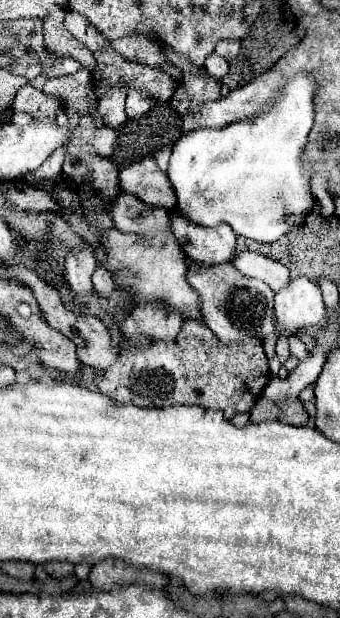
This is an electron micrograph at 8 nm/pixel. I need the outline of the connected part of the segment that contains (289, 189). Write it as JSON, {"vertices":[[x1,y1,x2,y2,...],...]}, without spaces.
{"vertices":[[300,72,288,80,278,104,254,120,234,122,222,128,202,127,192,132,182,130,180,140,172,148,166,172,176,192,178,212,200,226,218,226,226,222,238,236,246,236,258,242,276,242,294,226,300,226,314,204,300,160,306,136,314,124,314,90,314,76,310,72]]}

